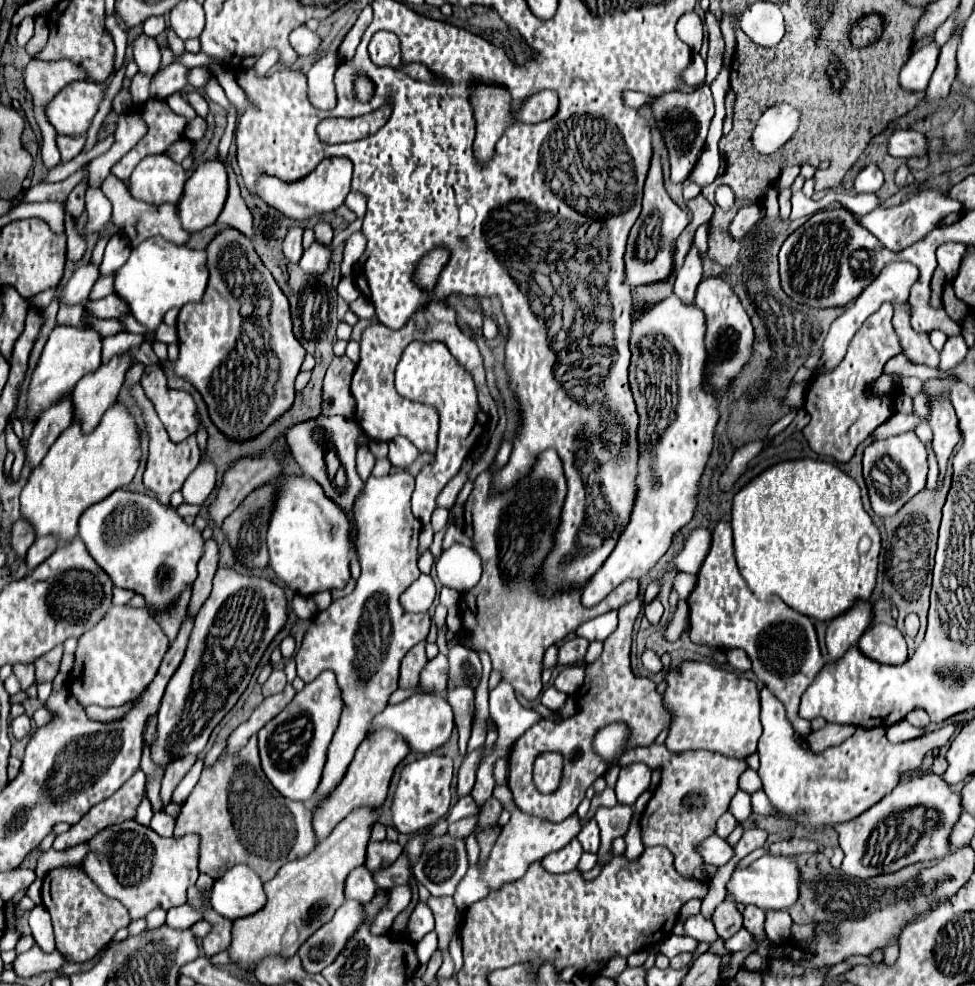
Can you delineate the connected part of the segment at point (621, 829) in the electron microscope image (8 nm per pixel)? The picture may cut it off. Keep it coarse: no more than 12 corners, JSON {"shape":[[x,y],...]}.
{"shape":[[599,806],[598,861],[611,859],[611,844],[623,837],[633,816],[631,806]]}

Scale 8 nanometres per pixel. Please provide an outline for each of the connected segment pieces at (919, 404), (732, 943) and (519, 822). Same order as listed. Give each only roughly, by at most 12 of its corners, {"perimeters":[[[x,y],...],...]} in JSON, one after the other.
{"perimeters":[[[920,392],[913,398],[913,410],[918,417],[928,417],[927,394]],[[745,928],[725,942],[731,952],[747,948],[753,938]],[[511,812],[487,864],[471,866],[453,896],[459,910],[579,834],[577,812],[559,824]]]}

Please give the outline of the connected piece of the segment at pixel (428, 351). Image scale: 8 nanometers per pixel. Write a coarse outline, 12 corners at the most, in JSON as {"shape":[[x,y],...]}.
{"shape":[[411,342],[397,392],[439,414],[435,462],[413,492],[429,530],[435,498],[476,447],[471,374],[443,342]]}

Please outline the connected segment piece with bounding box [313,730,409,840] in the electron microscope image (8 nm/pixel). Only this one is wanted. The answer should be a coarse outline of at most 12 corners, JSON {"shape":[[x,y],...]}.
{"shape":[[397,732],[363,740],[329,800],[313,808],[317,840],[357,808],[385,802],[409,754]]}

